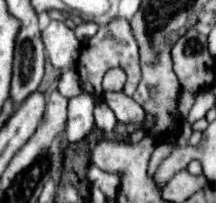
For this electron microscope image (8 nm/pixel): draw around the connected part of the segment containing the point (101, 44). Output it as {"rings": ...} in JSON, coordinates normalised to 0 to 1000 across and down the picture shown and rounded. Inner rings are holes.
{"rings":[[[528,89],[491,128],[463,128],[444,177],[426,177],[380,227],[380,256],[370,256],[370,286],[361,286],[361,315],[352,315],[352,355],[370,374],[380,443],[407,453],[417,473],[435,473],[463,502],[472,493],[472,374],[491,365],[491,345],[537,335],[537,325],[574,335],[574,355],[593,365],[574,453],[593,473],[611,473],[630,424],[639,424],[639,404],[648,404],[648,305],[639,305],[639,217],[630,217],[630,197],[611,177],[602,108],[574,99],[574,89]]]}

